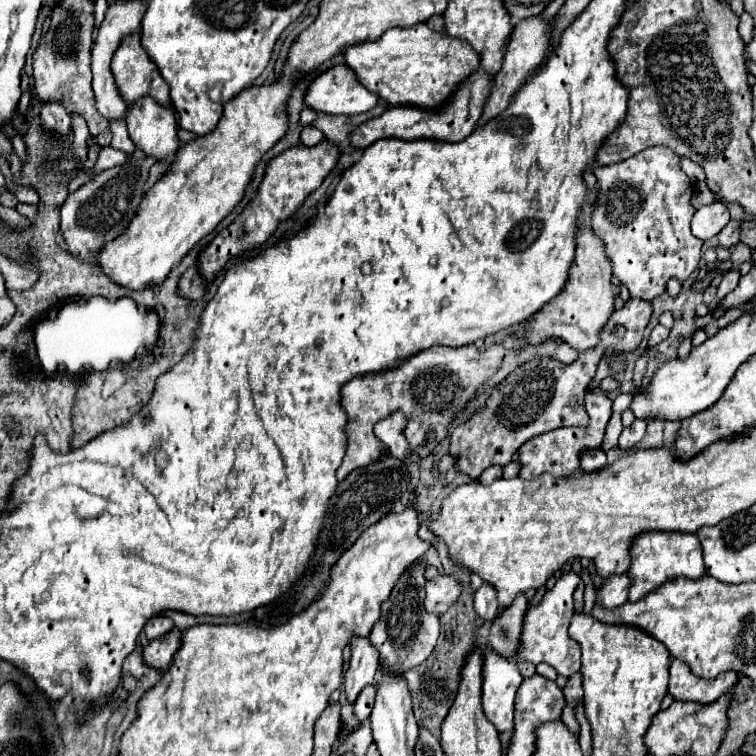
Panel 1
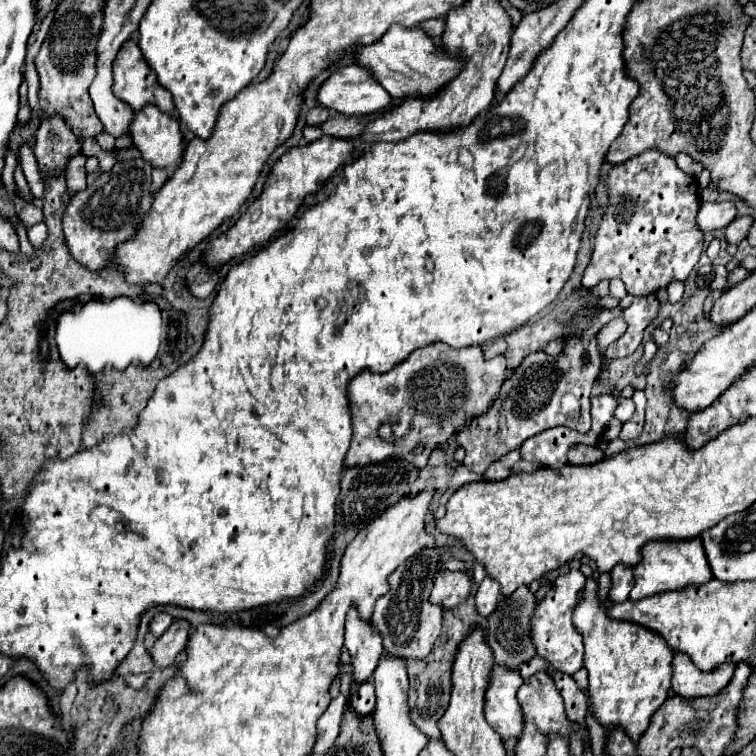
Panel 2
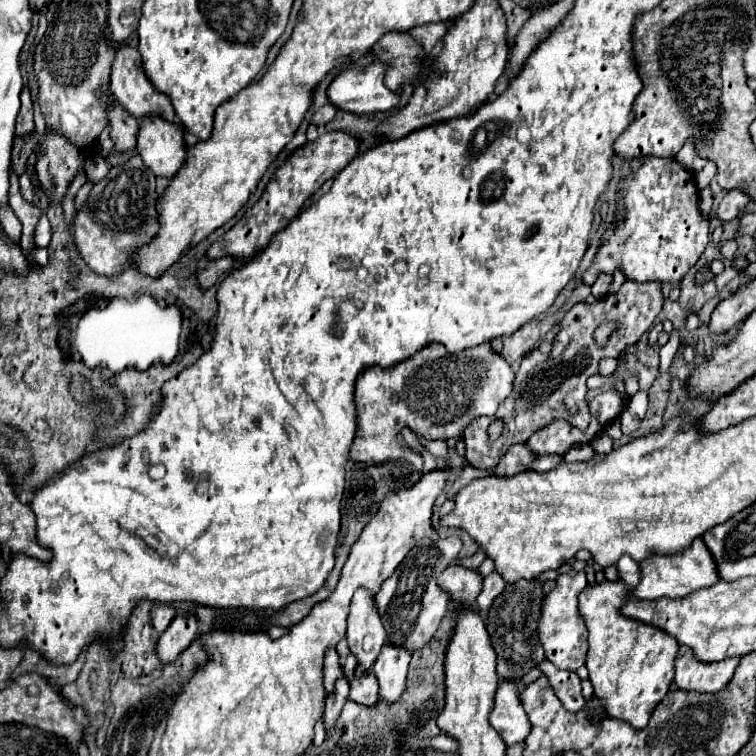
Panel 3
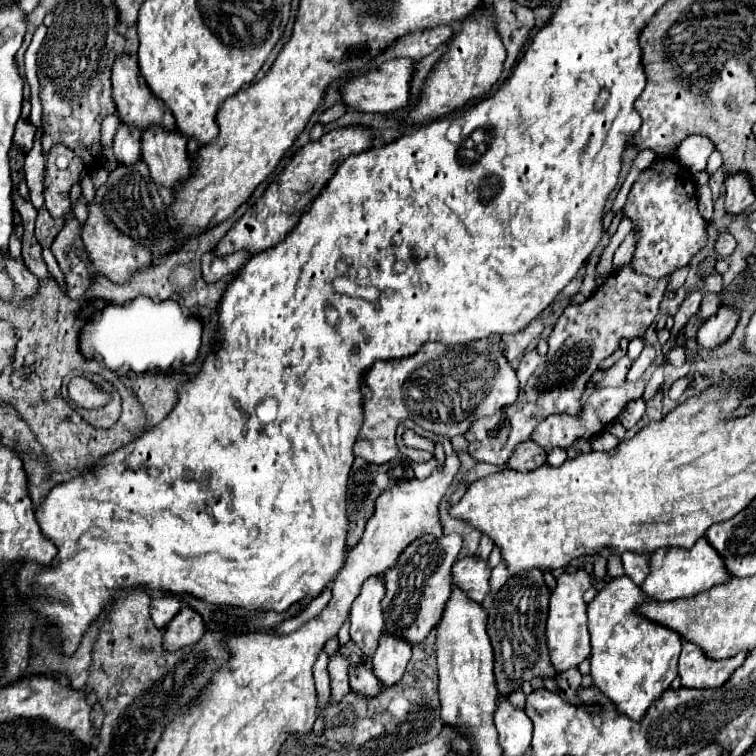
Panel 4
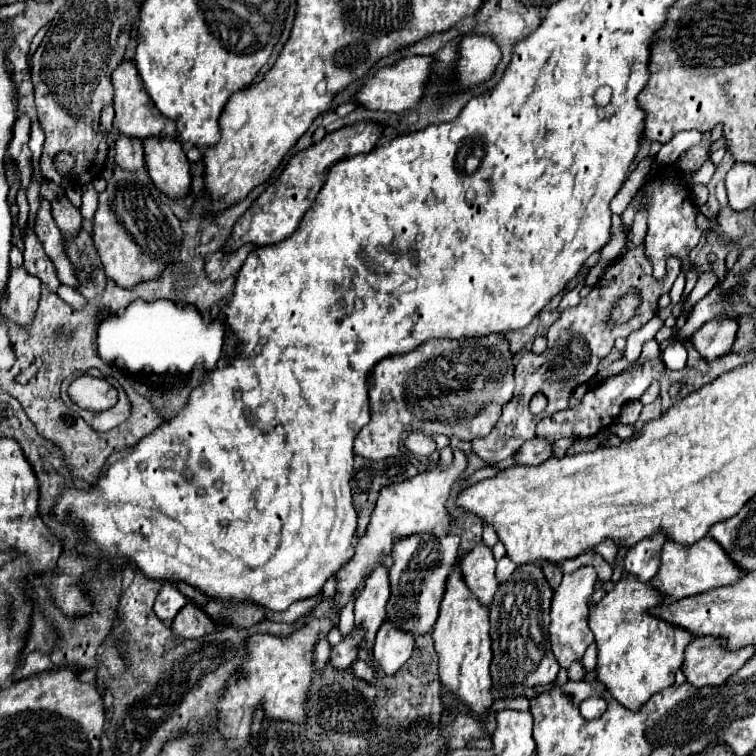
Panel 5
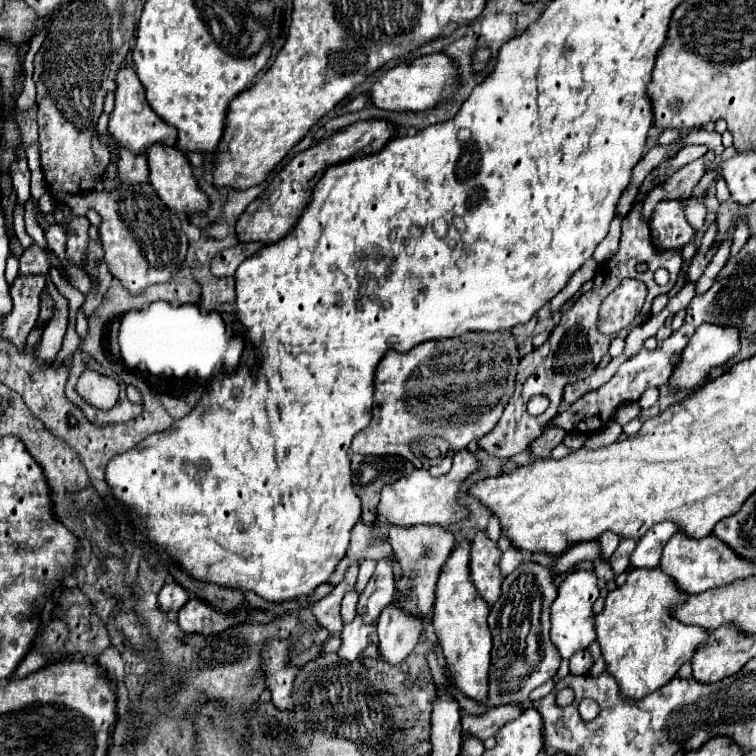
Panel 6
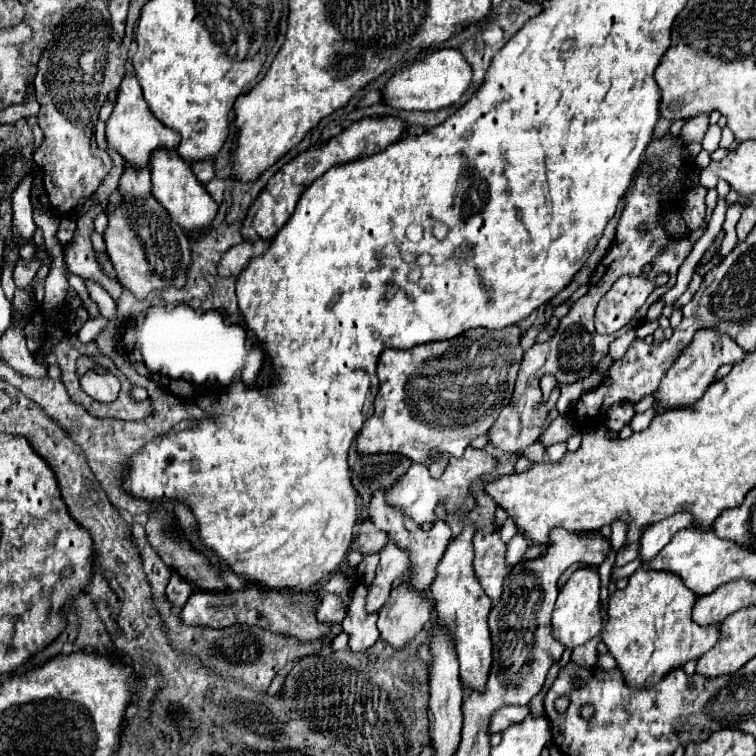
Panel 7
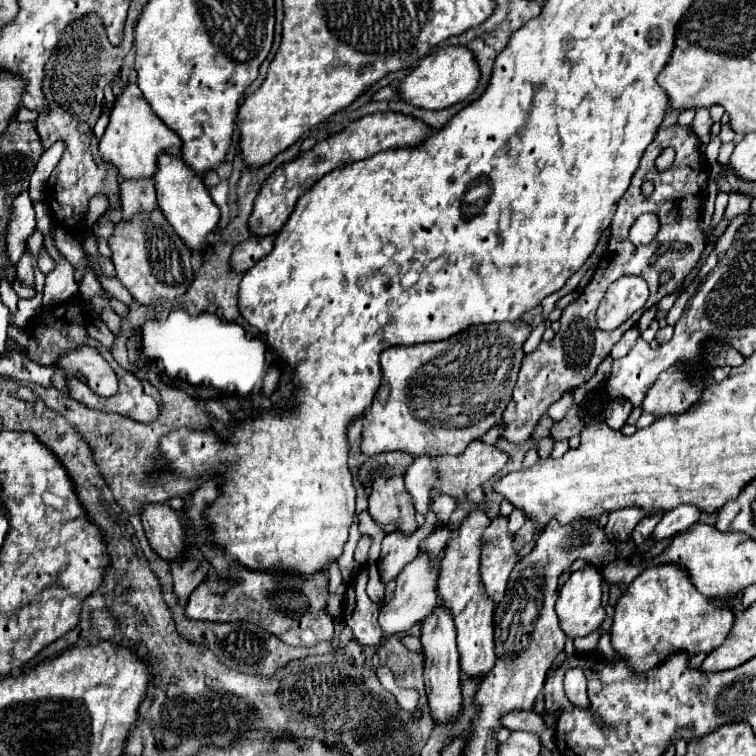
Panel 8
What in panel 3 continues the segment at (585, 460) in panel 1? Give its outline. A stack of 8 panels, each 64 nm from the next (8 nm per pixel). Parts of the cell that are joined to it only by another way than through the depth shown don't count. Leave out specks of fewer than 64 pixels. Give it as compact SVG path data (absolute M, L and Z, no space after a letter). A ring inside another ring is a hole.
M574 444L566 454L564 460L566 462L580 462L580 460L588 460L594 456L594 450L590 448L590 444Z

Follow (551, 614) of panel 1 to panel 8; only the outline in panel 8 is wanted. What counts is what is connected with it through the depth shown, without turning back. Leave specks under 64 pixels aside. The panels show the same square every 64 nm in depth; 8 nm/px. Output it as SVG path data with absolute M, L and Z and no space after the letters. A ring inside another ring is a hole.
M586 564L584 568L570 574L568 582L560 588L558 602L556 602L556 614L560 618L560 626L566 632L566 636L580 638L594 630L598 630L606 618L606 612L602 608L602 574L594 564Z

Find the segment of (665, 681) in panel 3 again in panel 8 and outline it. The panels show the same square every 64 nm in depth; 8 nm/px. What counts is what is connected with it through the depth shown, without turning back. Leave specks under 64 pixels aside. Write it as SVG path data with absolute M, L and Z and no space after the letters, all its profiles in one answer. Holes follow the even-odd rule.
M676 564L646 568L632 580L614 610L612 646L638 672L654 668L672 650L686 650L690 656L712 652L722 644L734 624L734 612L730 608L718 608L712 598L700 594L692 586L690 574Z

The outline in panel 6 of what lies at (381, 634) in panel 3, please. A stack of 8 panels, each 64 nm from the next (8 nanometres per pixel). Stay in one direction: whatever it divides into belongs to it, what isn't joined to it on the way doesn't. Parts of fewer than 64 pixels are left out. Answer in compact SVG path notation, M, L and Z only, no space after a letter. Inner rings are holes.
M388 556L382 558L374 572L374 582L370 582L358 600L358 612L364 616L364 622L376 622L380 610L394 600L394 566L398 558Z

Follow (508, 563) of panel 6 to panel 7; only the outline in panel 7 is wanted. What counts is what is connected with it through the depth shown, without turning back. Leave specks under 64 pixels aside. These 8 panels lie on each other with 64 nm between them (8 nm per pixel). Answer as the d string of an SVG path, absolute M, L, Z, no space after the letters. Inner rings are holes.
M520 530L520 532L508 542L508 562L510 562L510 566L514 566L514 564L518 564L518 562L522 560L526 548L528 548L528 538L526 538L526 534Z

